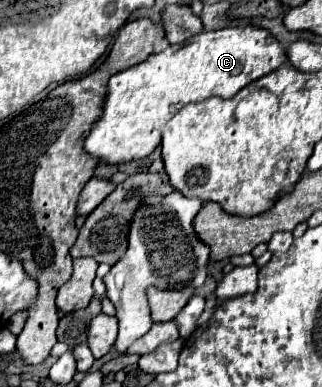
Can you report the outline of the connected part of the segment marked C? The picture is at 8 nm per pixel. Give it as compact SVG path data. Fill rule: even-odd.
M224 27L202 31L182 45L170 45L152 55L152 61L138 63L114 75L108 83L102 117L94 123L84 149L106 163L128 163L148 157L162 139L164 125L188 103L210 97L230 99L246 83L252 83L286 63L284 45L262 27Z

